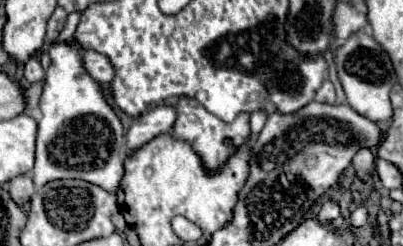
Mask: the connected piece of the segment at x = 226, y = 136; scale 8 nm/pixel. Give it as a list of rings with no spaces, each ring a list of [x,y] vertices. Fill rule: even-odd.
[[[181,97],[175,109],[177,109],[177,119],[171,129],[171,137],[187,141],[193,147],[193,151],[201,157],[201,163],[209,175],[215,175],[229,161],[229,157],[239,151],[239,147],[251,141],[247,113],[243,113],[243,117],[237,117],[233,123],[225,123],[219,117],[207,113],[203,105],[199,105],[195,99],[189,99],[189,97]]]

